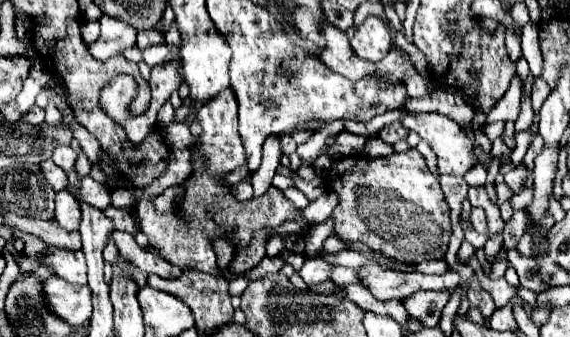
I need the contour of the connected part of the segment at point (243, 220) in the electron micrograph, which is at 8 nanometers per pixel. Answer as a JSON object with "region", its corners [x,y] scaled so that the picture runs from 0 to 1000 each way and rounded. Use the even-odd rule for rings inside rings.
{"region":[[[407,264],[389,270],[389,282],[379,282],[375,294],[368,294],[368,306],[347,323],[344,359],[354,371],[354,407],[337,436],[340,513],[319,543],[323,579],[316,614],[291,638],[277,638],[270,626],[270,591],[260,591],[239,608],[239,638],[246,650],[246,685],[260,697],[260,721],[281,745],[284,769],[319,804],[340,798],[379,816],[386,798],[379,786],[379,757],[368,709],[407,697],[407,709],[418,721],[414,733],[428,733],[460,674],[488,674],[505,650],[533,650],[526,644],[526,626],[488,561],[470,561],[470,573],[456,591],[421,602],[389,543],[396,513],[432,487],[432,454],[418,401],[418,306]]]}

